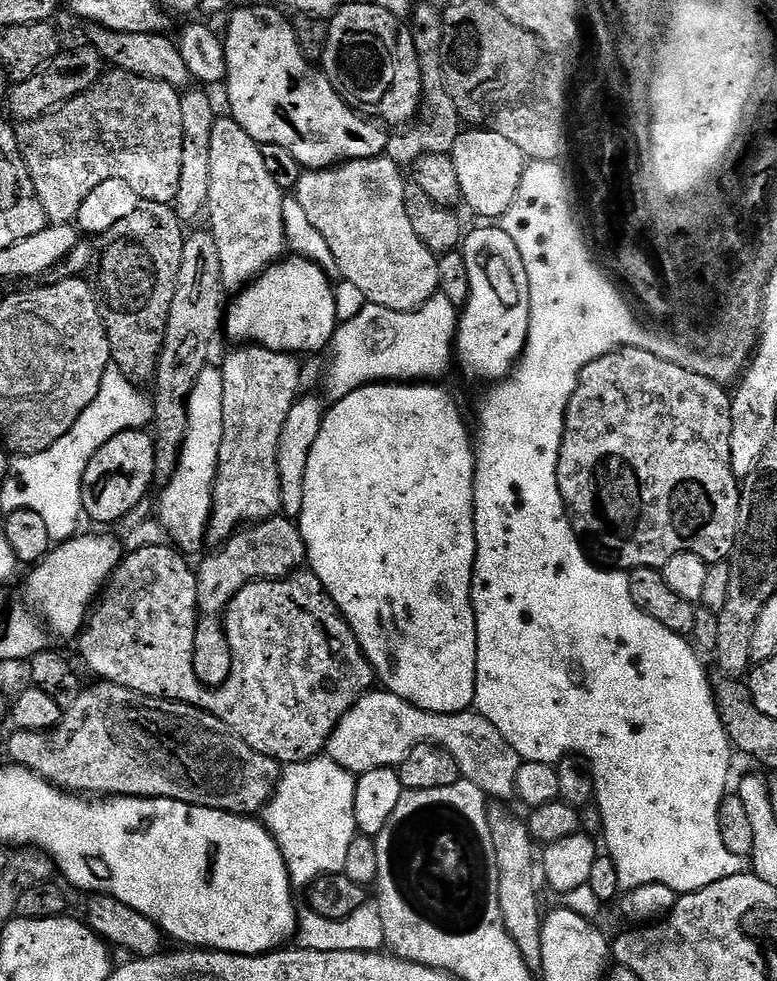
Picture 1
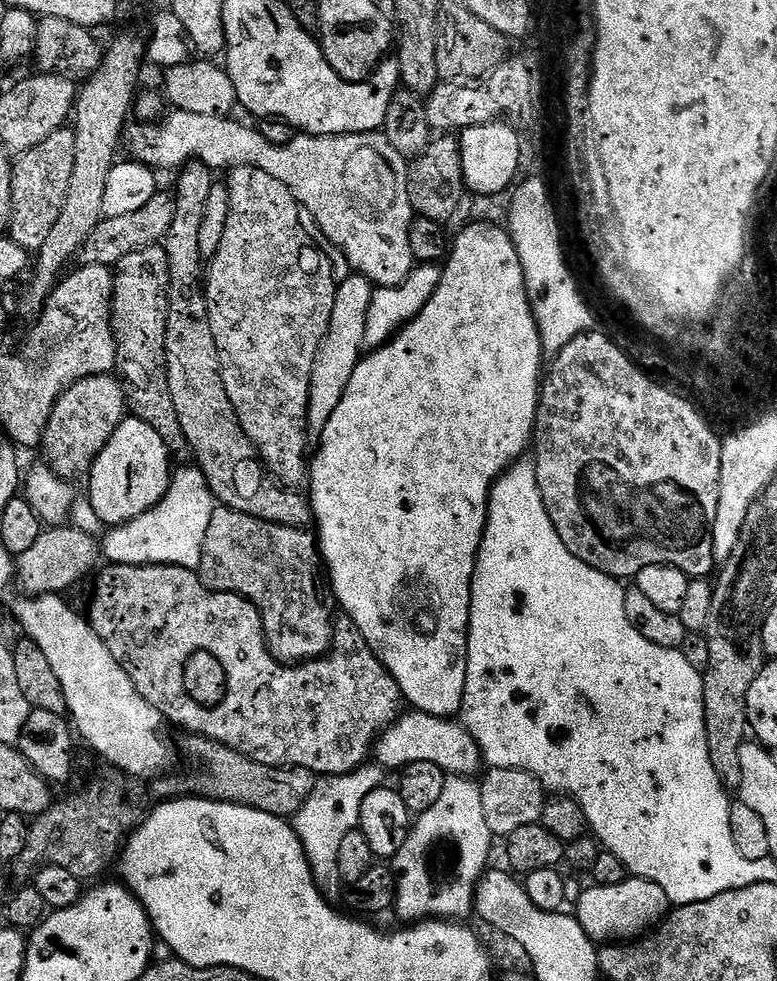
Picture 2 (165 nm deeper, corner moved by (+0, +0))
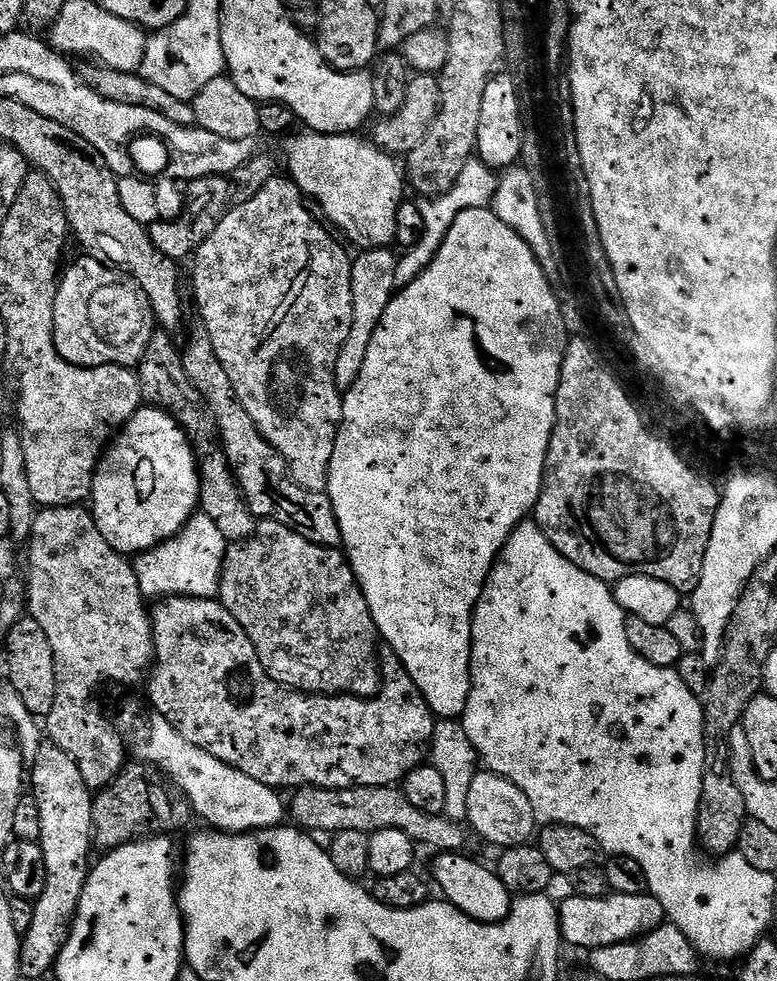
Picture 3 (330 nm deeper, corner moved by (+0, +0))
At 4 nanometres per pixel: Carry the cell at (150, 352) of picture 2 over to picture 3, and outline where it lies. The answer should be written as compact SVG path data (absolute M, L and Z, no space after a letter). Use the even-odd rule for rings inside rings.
M160 330L152 337L146 354L138 365L138 375L142 394L151 407L161 408L169 412L182 427L188 439L192 441L192 449L196 451L196 466L200 470L200 507L199 511L214 521L214 526L222 530L222 534L230 542L245 540L256 532L258 518L250 510L248 500L231 465L224 443L220 440L220 432L216 429L210 410L204 405L202 394L190 382L186 374L186 366L181 349L169 333Z

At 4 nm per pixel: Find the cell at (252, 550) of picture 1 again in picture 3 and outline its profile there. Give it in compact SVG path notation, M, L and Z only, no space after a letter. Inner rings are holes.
M261 519L256 526L256 532L250 538L229 543L228 553L222 566L222 578L220 579L220 594L218 597L230 614L238 618L238 624L249 634L251 644L258 654L259 662L266 670L267 676L292 691L305 692L308 695L349 695L371 698L380 691L380 664L379 664L379 632L370 614L369 604L365 594L352 572L352 565L348 563L347 555L339 547L327 548L318 546L302 534L294 534L290 526L282 526L282 522Z

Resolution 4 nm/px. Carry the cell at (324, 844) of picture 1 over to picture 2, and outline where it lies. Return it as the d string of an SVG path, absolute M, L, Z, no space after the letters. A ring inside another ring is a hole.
M366 764L346 775L323 777L317 781L310 798L293 817L293 828L302 842L303 849L306 850L319 892L331 904L342 896L343 880L338 865L342 841L359 827L362 804L366 796L374 789L383 787L387 783L386 776L387 771L379 765Z

